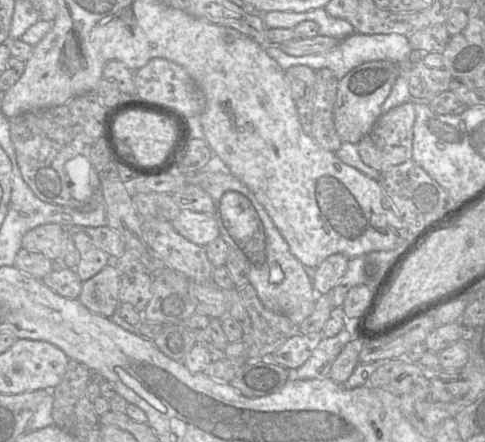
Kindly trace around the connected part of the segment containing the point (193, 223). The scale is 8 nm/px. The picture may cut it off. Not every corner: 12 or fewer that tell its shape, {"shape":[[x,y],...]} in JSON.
{"shape":[[181,210],[171,223],[202,247],[220,237],[214,214]]}

